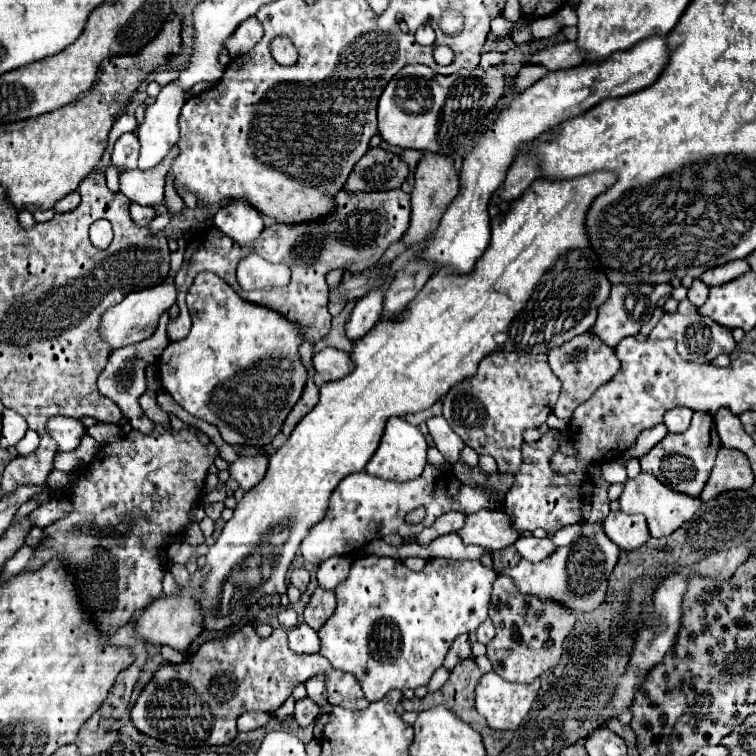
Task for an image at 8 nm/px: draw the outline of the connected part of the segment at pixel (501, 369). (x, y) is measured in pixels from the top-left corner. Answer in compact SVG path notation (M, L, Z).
M492 352L480 362L478 372L472 378L450 388L444 396L442 416L450 422L452 430L464 438L466 446L474 448L478 454L490 454L500 472L518 474L524 432L546 422L558 394L560 382L546 362L530 360L516 352Z

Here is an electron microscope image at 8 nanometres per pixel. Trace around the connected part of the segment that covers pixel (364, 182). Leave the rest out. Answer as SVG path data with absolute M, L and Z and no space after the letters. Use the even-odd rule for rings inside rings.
M370 148L348 176L346 192L376 192L400 188L410 168L386 148Z

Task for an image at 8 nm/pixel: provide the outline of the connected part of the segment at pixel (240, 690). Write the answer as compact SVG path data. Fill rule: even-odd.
M252 624L242 626L236 634L222 638L222 640L208 640L200 646L196 654L192 654L182 664L164 664L160 672L146 684L140 698L132 706L130 718L134 726L158 740L186 746L186 748L202 748L202 746L224 746L230 744L236 738L236 720L244 712L260 710L260 712L274 712L278 710L290 696L292 690L298 684L304 684L308 678L314 678L318 674L324 674L326 690L328 690L328 702L334 706L344 706L350 710L360 710L368 706L368 700L362 694L360 684L356 684L356 678L352 674L334 670L328 660L320 654L296 654L288 646L288 634L286 628L278 626L272 630L268 638L258 636L256 628Z

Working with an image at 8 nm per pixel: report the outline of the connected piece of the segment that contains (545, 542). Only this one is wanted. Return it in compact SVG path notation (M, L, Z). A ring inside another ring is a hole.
M520 536L516 542L514 542L518 554L524 558L524 560L530 560L530 562L540 562L544 560L546 556L554 554L556 552L556 544L550 540L550 538L536 538L536 536Z

